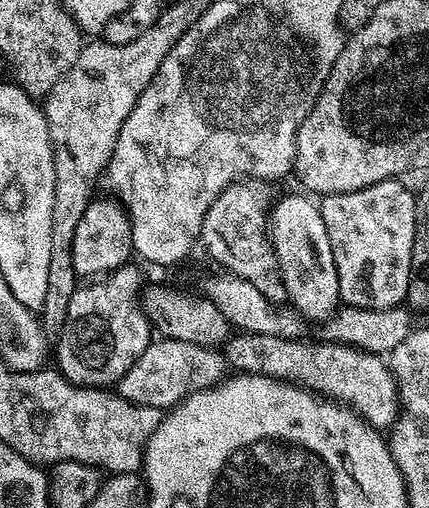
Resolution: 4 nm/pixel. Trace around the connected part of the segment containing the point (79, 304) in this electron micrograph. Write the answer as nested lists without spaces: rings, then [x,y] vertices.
[[[123,266],[114,278],[97,282],[94,286],[81,286],[69,298],[65,306],[65,323],[61,326],[61,339],[57,342],[56,369],[74,386],[109,388],[120,383],[140,355],[151,343],[149,328],[151,322],[139,305],[139,291],[142,289],[141,270],[137,266]]]

